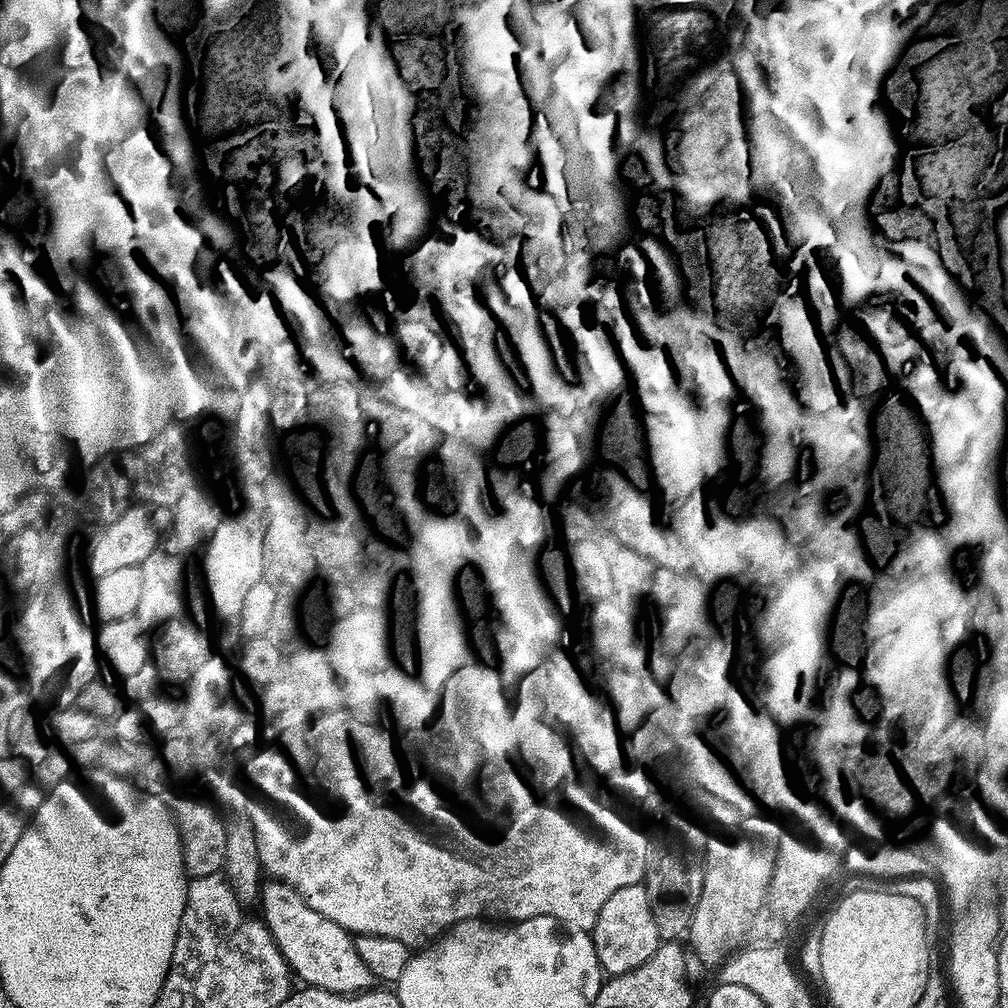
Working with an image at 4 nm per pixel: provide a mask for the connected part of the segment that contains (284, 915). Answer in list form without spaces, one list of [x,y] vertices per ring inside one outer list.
[[[265,879],[260,885],[259,915],[270,930],[274,942],[297,981],[331,992],[366,992],[373,987],[374,977],[366,970],[354,950],[353,937],[338,922],[330,922],[300,897],[291,886],[280,880]]]

